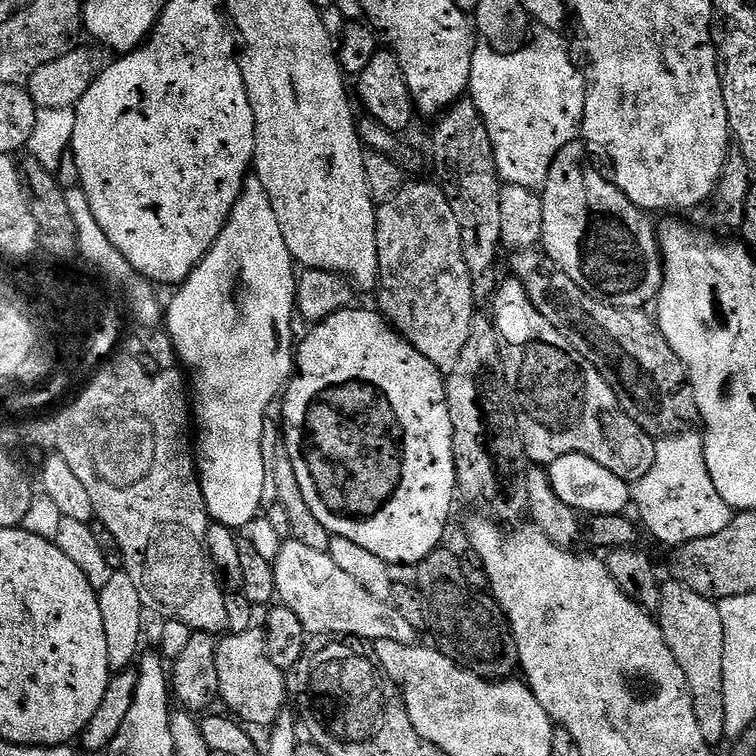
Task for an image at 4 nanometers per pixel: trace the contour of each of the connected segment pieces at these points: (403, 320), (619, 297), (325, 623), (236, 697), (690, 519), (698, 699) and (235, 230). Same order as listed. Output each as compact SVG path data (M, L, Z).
M409 179L376 209L381 291L378 308L384 319L414 346L414 350L418 350L418 354L422 354L422 358L430 361L441 374L447 374L454 370L454 362L458 362L458 354L462 354L462 346L466 346L466 338L470 338L470 322L478 301L472 293L470 270L464 261L458 218L454 218L454 210L450 210L443 188L429 180Z
M580 142L562 146L550 166L550 174L542 189L543 251L587 296L594 296L615 308L643 309L659 297L660 288L664 284L657 225L649 213L634 206L634 202L630 202L630 198L622 194L615 179L607 175L604 177L592 165L587 151L589 149Z
M287 539L281 543L272 561L272 569L279 603L298 614L298 622L302 622L309 634L316 635L317 632L320 636L332 638L357 636L365 642L417 643L418 629L410 626L392 603L374 598L374 594L366 594L366 590L362 590L346 570L341 570L327 552L310 550L310 546L302 546L302 542Z
M254 626L245 632L234 632L225 635L223 639L216 646L219 699L222 704L224 700L225 706L229 708L225 709L245 725L253 729L271 729L280 712L286 708L284 699L289 699L290 696L289 681L284 681L285 669L270 662L266 638L259 627Z
M696 430L666 436L657 443L650 474L635 481L634 508L635 504L640 511L639 523L643 527L645 524L649 534L667 546L718 534L718 530L726 530L734 515L734 509L714 490L714 478L710 478L710 470L706 470L704 437Z
M668 582L660 589L658 619L662 634L666 638L666 646L670 646L670 654L674 654L678 666L682 666L682 674L686 674L686 682L690 686L690 694L694 698L694 718L698 718L698 727L702 729L702 734L708 744L713 746L719 745L719 740L723 741L725 739L724 731L726 730L726 706L722 702L722 646L724 645L724 635L722 634L722 614L720 613L719 603L715 600L708 600L702 594L694 594L694 590L690 590L686 586L675 582Z
M255 174L249 175L245 180L238 202L228 215L228 221L224 223L222 234L214 242L214 246L200 259L200 264L189 274L188 279L175 289L176 297L166 304L166 325L172 335L172 344L180 355L180 360L185 364L185 369L192 368L190 372L190 400L194 405L194 424L200 429L195 429L194 440L198 445L198 475L204 501L208 507L208 515L217 524L225 524L233 530L247 529L251 520L257 519L262 512L262 488L266 483L266 467L262 458L262 434L268 412L272 403L277 403L278 397L283 393L287 383L294 375L294 340L292 344L292 316L297 315L296 310L296 277L297 269L290 250L286 246L286 238L282 238L282 226L278 226L278 217L274 214L274 206L270 206L270 194L266 194L266 188Z

